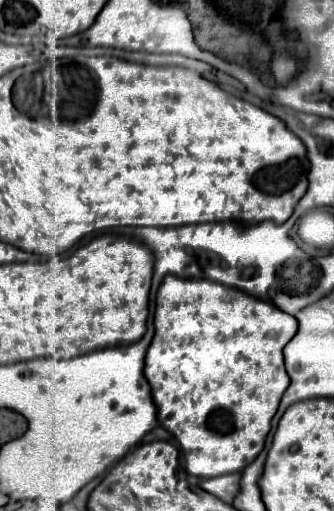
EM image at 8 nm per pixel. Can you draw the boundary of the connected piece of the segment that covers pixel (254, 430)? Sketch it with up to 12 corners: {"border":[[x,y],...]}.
{"border":[[167,275],[145,377],[203,479],[265,447],[299,323]]}

